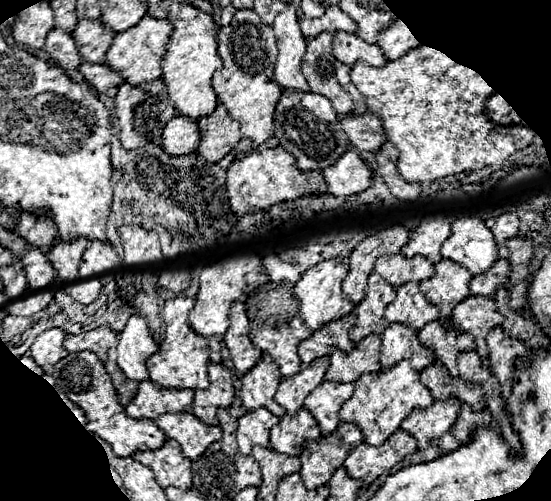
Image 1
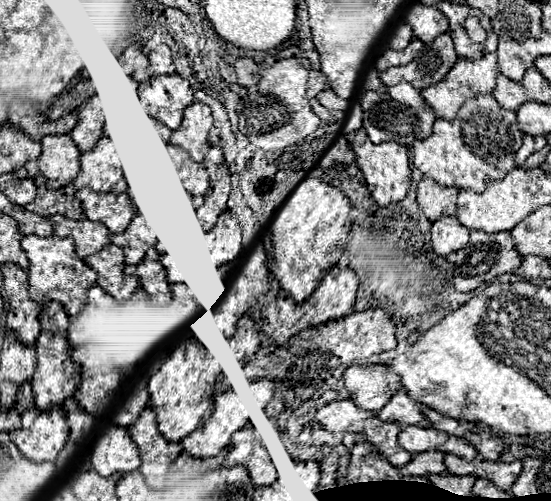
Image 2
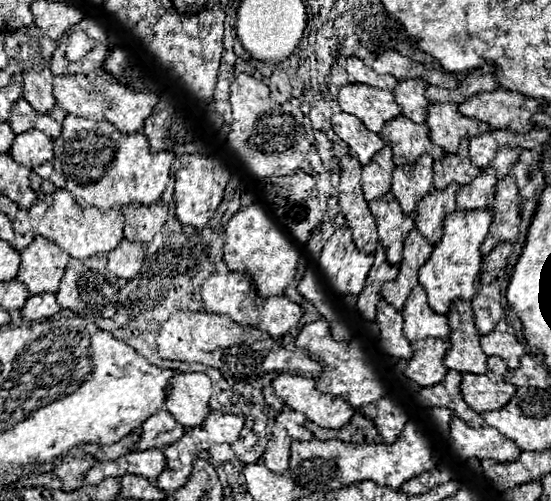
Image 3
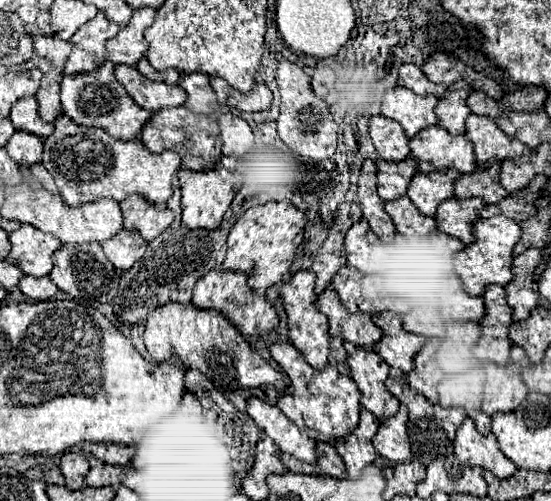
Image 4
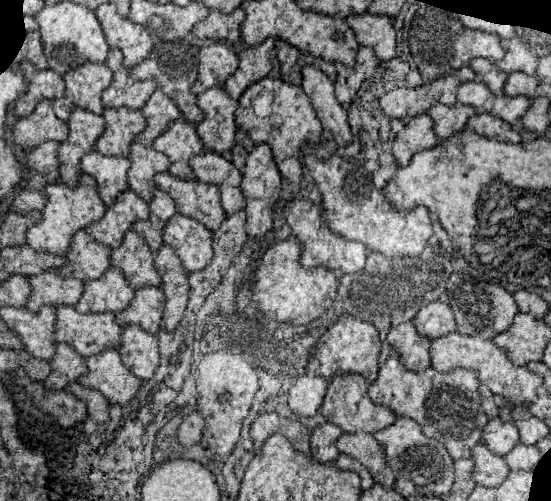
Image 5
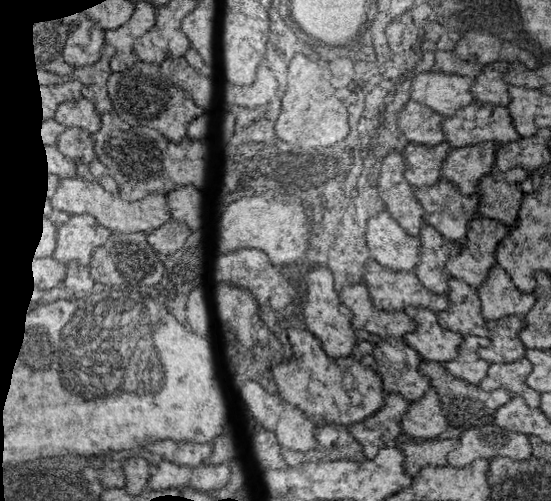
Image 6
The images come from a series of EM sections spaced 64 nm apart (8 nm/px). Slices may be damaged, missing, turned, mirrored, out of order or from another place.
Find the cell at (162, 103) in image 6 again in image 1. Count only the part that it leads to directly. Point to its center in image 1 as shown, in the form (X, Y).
(290, 42)

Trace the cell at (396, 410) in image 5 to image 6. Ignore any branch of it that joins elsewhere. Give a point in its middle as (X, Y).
(141, 161)

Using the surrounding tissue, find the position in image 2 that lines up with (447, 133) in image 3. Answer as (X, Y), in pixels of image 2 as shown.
(52, 169)

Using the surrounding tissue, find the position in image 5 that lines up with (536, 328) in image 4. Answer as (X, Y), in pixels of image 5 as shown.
(42, 132)

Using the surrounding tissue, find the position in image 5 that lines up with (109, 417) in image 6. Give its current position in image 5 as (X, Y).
(544, 172)

